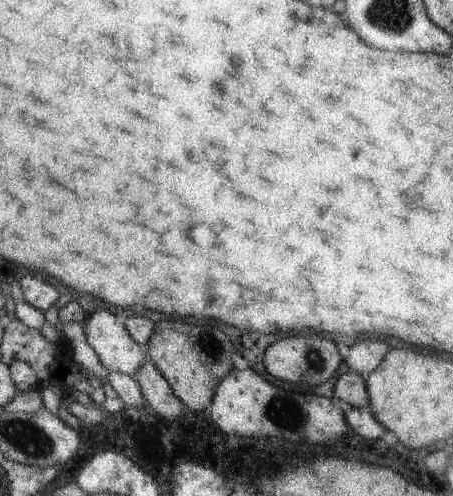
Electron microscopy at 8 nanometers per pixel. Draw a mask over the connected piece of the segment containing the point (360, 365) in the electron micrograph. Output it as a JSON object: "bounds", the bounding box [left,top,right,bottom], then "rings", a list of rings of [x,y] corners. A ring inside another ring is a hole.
{"bounds":[343,340,386,378],"rings":[[[360,340],[349,346],[348,355],[343,361],[348,370],[366,378],[380,364],[386,350],[386,344],[380,340]]]}

